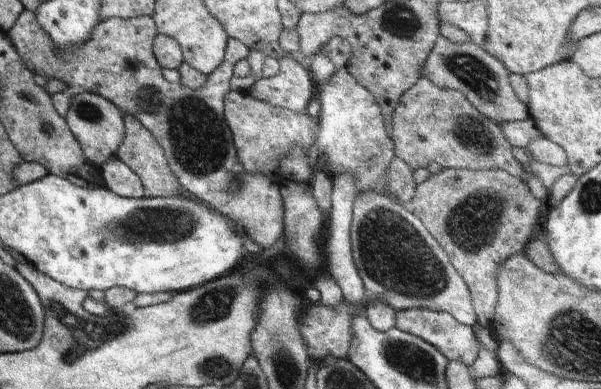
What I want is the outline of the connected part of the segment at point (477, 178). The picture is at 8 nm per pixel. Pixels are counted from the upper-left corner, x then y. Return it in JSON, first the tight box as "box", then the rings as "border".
{"box":[409,169,542,328],"border":[[[443,169],[416,186],[409,209],[444,248],[466,282],[482,328],[488,328],[498,301],[495,279],[499,265],[512,254],[524,253],[534,225],[541,223],[542,207],[526,182],[504,170]]]}

